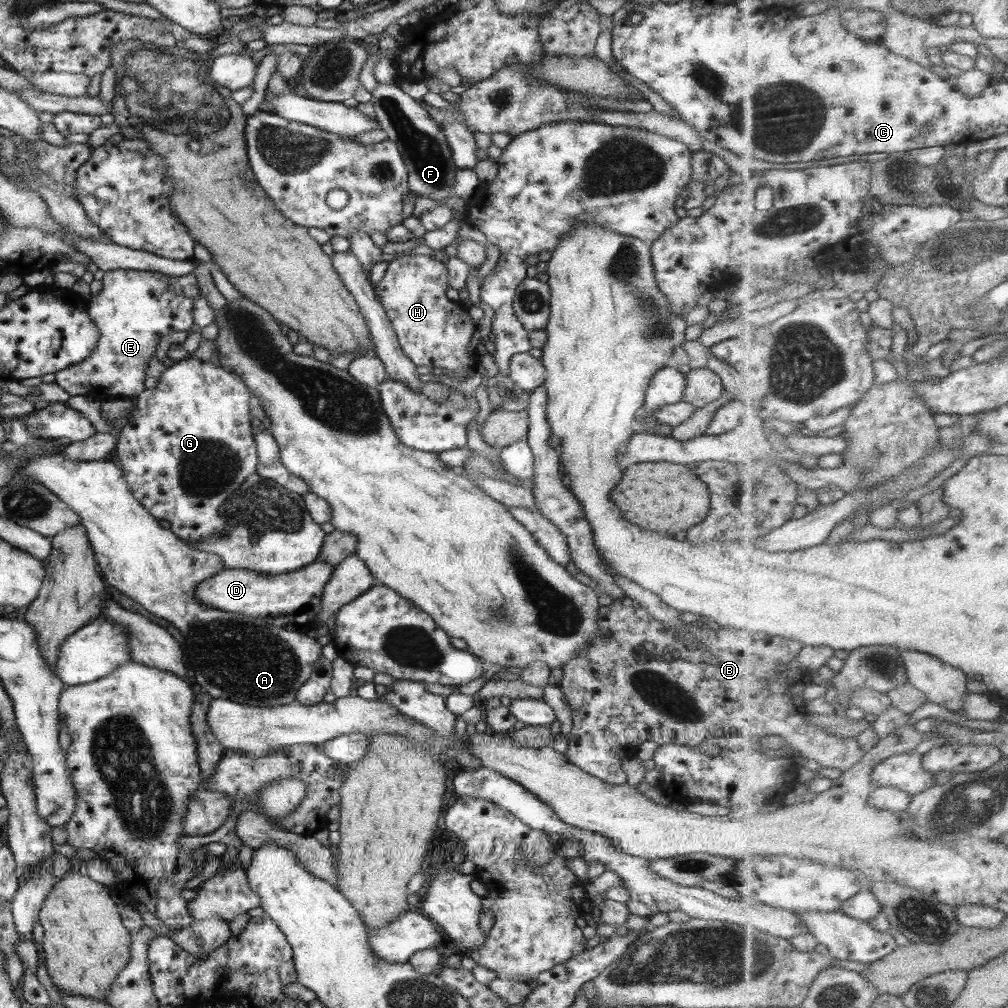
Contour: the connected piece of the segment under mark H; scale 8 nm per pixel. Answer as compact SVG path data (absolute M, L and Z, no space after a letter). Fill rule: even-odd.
M402 255L390 261L382 280L374 284L376 296L379 296L388 319L392 321L403 354L417 367L430 366L436 372L443 371L454 376L454 380L464 382L468 378L468 372L479 364L476 350L472 351L470 348L470 340L478 326L468 316L467 308L461 302L448 299L448 288L448 267L430 255Z

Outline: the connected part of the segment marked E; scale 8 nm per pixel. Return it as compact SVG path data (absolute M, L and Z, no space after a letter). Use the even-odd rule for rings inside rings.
M112 269L106 271L101 280L102 291L92 294L86 306L88 316L98 327L96 349L87 360L55 372L53 382L61 386L70 396L88 396L100 401L146 395L147 389L144 387L144 380L147 377L146 368L152 356L155 356L160 338L172 332L190 330L194 326L192 308L194 308L194 300L200 294L197 278L195 274L170 276L147 270Z

